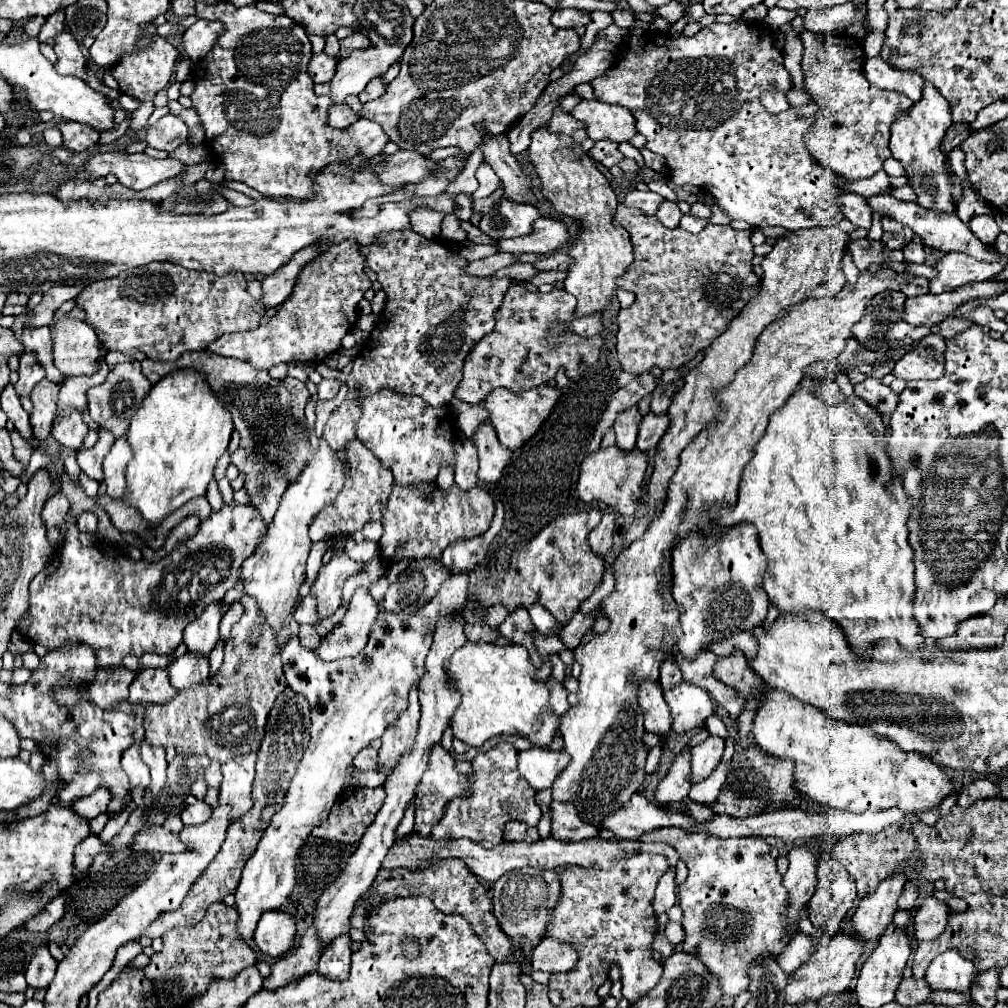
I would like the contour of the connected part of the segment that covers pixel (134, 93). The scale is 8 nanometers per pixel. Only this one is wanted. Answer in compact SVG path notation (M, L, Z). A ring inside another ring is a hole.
M148 24L148 26L142 30L142 36L144 36L144 34L150 34L150 36L154 38L154 42L150 44L150 48L146 48L146 50L142 50L142 52L138 52L138 50L130 52L130 54L126 54L126 56L134 56L134 58L128 58L126 62L120 62L120 64L114 66L114 78L116 78L116 82L120 84L120 92L122 92L122 94L128 94L128 96L132 96L132 98L136 98L136 100L139 100L141 103L140 107L133 112L130 123L130 129L135 132L146 126L150 115L155 109L152 98L154 98L154 94L156 94L158 90L166 88L166 84L168 84L168 80L170 80L170 76L172 76L172 68L174 68L174 64L176 64L176 60L178 60L178 50L176 50L170 42L166 42L164 38L156 36L156 26L154 26L154 24Z

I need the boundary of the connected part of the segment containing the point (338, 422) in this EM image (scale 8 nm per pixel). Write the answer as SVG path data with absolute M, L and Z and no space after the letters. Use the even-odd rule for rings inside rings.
M402 230L394 234L386 234L386 242L374 242L370 246L360 246L360 254L366 258L366 268L378 274L378 282L386 292L386 306L376 322L372 334L364 342L360 354L354 358L354 368L349 374L329 368L325 363L317 363L314 368L323 378L334 378L346 382L348 394L344 402L332 412L324 426L324 438L330 442L334 450L344 450L350 438L356 438L356 424L362 416L362 398L366 394L374 394L380 390L394 390L402 396L420 396L432 406L448 406L454 396L458 382L462 380L464 358L470 354L474 344L494 330L494 312L498 310L506 290L512 280L502 278L474 278L466 276L466 260L458 256L458 248L454 244L446 244L440 240L428 240L412 230ZM354 386L360 386L362 394L358 394L358 402L350 398Z

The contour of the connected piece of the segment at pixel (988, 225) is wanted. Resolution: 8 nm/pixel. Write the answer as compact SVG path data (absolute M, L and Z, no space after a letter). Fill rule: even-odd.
M986 214L974 216L970 222L970 230L974 232L974 236L978 236L982 244L994 244L1000 234L998 224L994 222L994 216L986 216Z

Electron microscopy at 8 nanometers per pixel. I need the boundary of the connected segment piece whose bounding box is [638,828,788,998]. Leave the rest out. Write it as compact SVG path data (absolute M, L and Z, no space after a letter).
M666 828L654 830L650 834L642 834L640 842L670 842L680 854L680 860L688 868L688 878L678 886L678 900L684 912L682 928L684 942L682 950L696 954L710 972L720 976L720 984L724 990L724 998L736 998L742 990L748 988L746 970L754 964L756 958L772 954L778 956L788 944L788 930L784 920L788 890L782 886L782 874L776 870L776 860L770 856L770 848L762 838L714 838L706 832L690 832L682 828Z

